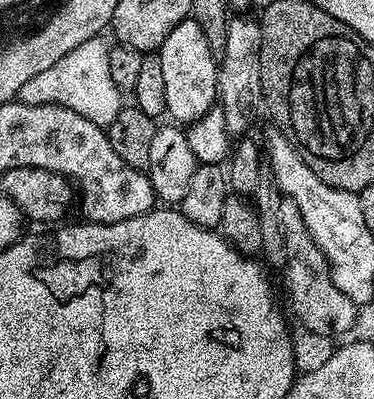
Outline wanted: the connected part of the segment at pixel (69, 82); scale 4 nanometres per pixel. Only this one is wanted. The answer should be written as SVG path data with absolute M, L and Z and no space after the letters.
M104 36L87 39L87 43L79 43L75 51L63 55L59 63L47 67L47 71L35 75L31 83L23 83L19 97L26 105L62 105L83 119L91 119L91 123L102 127L108 125L119 115L123 106L123 94L117 90L111 80L109 60L110 42Z

